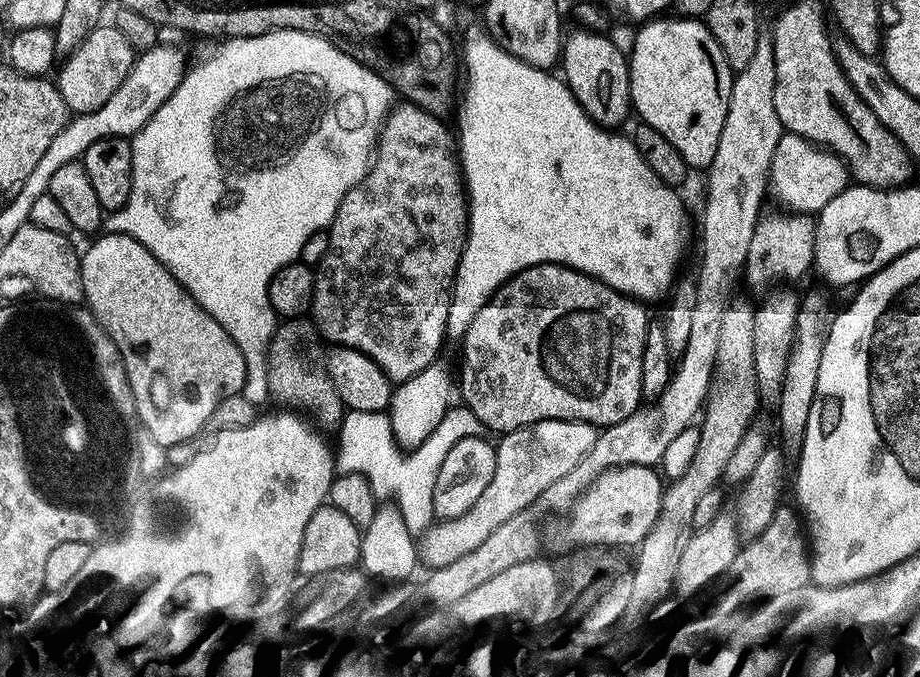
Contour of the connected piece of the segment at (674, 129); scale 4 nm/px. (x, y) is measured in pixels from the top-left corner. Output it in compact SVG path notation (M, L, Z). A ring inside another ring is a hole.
M653 18L639 29L636 41L632 44L632 52L628 56L628 77L632 91L632 106L643 123L654 126L674 146L678 146L678 154L693 169L707 169L714 158L714 150L718 146L718 138L722 134L722 122L726 122L726 110L730 102L732 77L726 58L718 46L718 42L710 34L707 23L699 19Z

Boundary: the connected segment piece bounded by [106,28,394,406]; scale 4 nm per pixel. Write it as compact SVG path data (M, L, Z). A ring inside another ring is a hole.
M278 28L274 32L267 32L261 36L242 36L229 39L230 40L226 41L209 60L204 60L201 64L194 65L193 68L191 65L191 67L185 71L182 82L174 90L174 94L170 94L170 98L158 110L158 114L154 114L154 118L150 122L146 122L146 126L141 132L131 137L132 153L134 154L134 182L130 190L130 198L126 202L126 206L122 206L118 211L111 213L111 215L107 217L106 228L109 232L121 232L127 236L134 237L138 242L142 242L142 246L146 246L146 250L150 250L150 254L154 254L154 258L158 258L158 262L162 262L165 270L191 294L193 300L224 327L226 334L230 334L230 338L236 343L238 350L242 354L242 358L246 362L246 378L244 379L244 391L242 394L250 403L260 406L263 405L263 400L265 399L267 401L270 396L268 390L268 343L272 340L272 335L274 335L278 327L278 314L268 304L270 278L274 278L274 274L282 266L293 263L293 261L299 257L296 255L303 250L304 243L306 243L315 232L323 233L325 229L327 229L344 195L367 174L368 165L371 164L374 159L374 149L380 134L380 126L383 124L394 104L394 99L392 100L392 96L394 97L394 89L392 85L386 83L377 72L373 72L369 65L355 60L347 51L343 52L342 49L335 48L335 46L331 44L331 42L333 43L331 39L325 38L323 35L315 32L299 32L293 28Z

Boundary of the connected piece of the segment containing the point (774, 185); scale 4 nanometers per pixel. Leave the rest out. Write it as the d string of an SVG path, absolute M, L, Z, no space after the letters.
M793 132L781 133L778 146L775 147L774 158L771 159L769 174L766 178L769 191L789 211L796 214L805 214L804 212L819 213L834 197L845 187L846 182L842 180L846 176L846 165L839 156L829 154L827 149L814 145L808 140L796 135Z

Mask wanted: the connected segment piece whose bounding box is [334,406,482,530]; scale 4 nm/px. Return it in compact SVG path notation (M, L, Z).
M460 406L458 410L449 411L440 417L440 425L432 431L425 440L421 441L411 450L405 451L403 456L401 445L397 444L392 435L392 424L388 421L384 412L348 412L340 421L338 435L340 435L340 445L334 448L334 464L341 473L356 472L359 476L365 476L368 484L372 487L372 493L377 498L384 496L396 496L395 507L399 515L403 516L405 524L409 529L424 530L433 523L434 513L432 510L432 491L436 485L436 475L438 466L442 458L446 458L448 448L461 440L464 436L473 436L481 431L480 420L469 412L467 408Z

